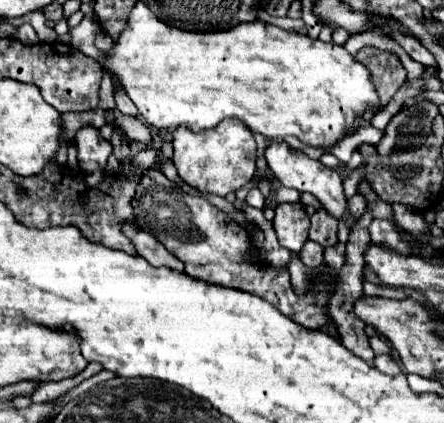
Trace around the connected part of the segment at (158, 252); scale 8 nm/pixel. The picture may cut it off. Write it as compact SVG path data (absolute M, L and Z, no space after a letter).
M125 224L123 228L125 228L125 234L131 236L137 252L139 252L149 264L153 264L153 266L169 266L171 270L179 270L179 272L183 270L183 262L177 260L155 236L147 234L147 232L143 232L143 230L137 230L137 232L135 232L135 230L131 228L131 224Z

